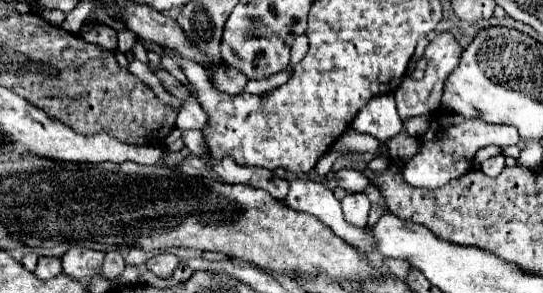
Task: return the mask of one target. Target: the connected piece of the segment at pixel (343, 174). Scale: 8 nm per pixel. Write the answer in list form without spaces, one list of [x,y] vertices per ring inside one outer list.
[[[341,169],[335,173],[337,183],[349,191],[349,193],[363,193],[367,189],[367,185],[371,183],[363,173],[359,173],[357,169]]]

